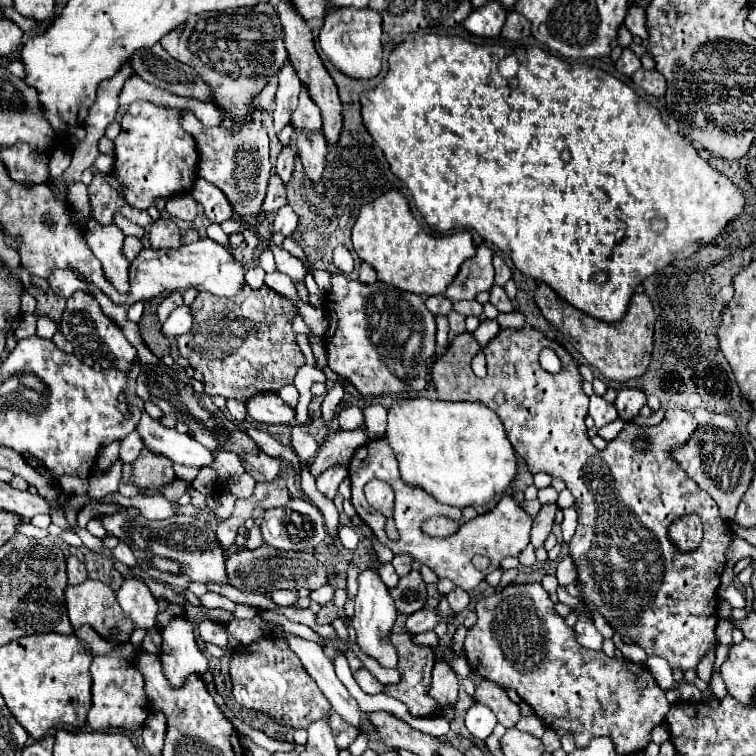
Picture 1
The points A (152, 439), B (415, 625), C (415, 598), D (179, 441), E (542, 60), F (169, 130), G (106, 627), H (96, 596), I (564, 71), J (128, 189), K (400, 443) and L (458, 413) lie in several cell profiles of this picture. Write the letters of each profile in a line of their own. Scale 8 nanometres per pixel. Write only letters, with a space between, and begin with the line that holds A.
A D
B
C
E I
F J
G H
K L

